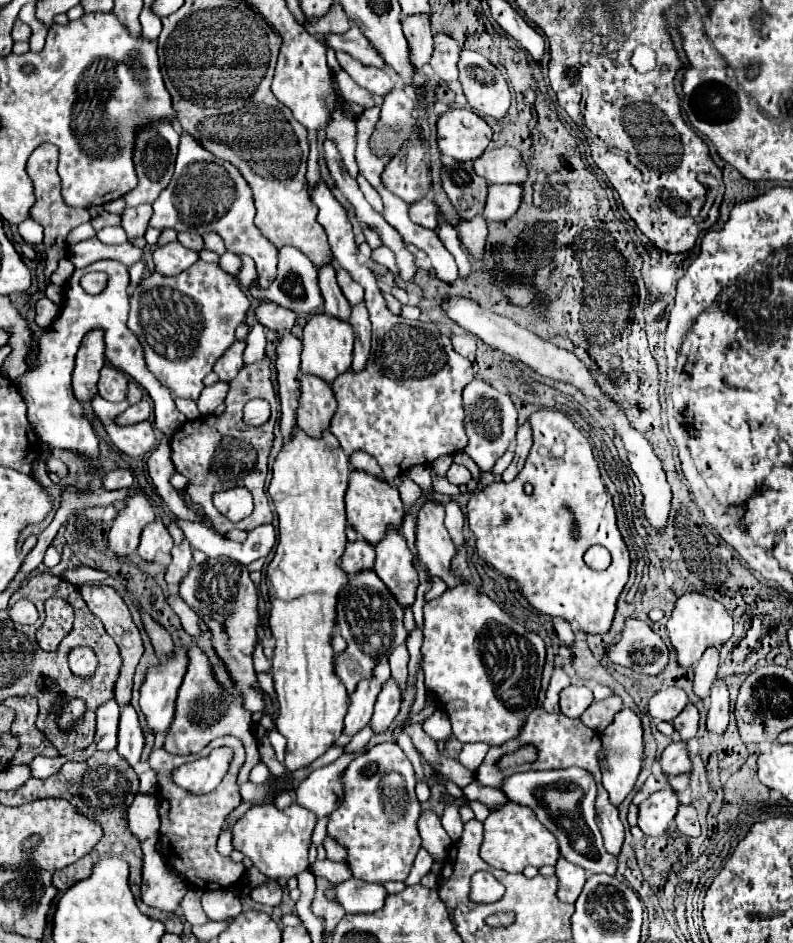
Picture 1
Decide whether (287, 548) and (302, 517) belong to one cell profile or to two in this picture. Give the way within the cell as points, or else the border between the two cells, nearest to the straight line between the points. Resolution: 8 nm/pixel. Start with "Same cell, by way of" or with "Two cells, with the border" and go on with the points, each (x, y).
Same cell, by way of (298, 535)

